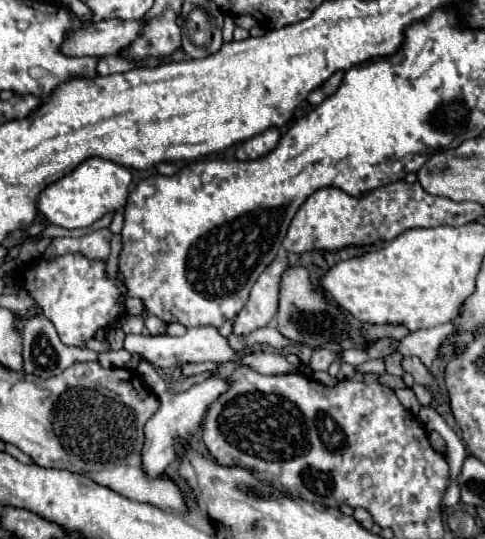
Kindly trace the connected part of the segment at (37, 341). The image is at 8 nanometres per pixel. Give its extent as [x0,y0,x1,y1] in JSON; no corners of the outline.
[22,312,98,378]

